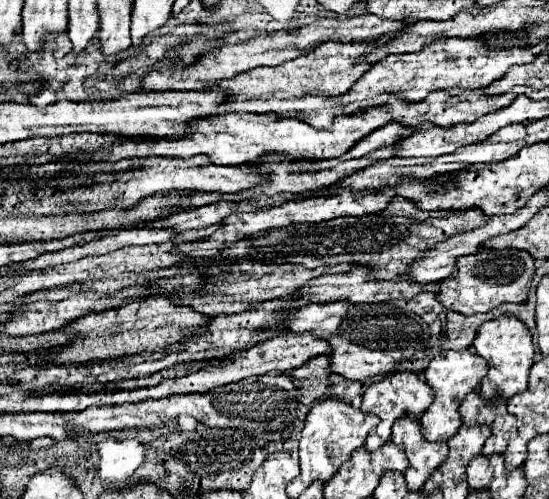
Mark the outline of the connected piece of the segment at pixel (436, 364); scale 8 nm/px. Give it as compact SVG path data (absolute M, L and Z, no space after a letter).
M447 350L447 352L441 352L437 354L429 366L425 368L423 376L425 376L425 382L433 388L435 392L435 400L433 404L429 406L429 410L425 410L425 414L421 416L421 424L423 424L423 436L431 442L439 442L439 440L449 440L457 430L459 426L463 424L461 418L459 418L459 406L463 402L463 398L477 390L483 376L487 374L487 362L483 358L479 358L475 354L475 350L461 350L461 352L453 352L453 350Z

